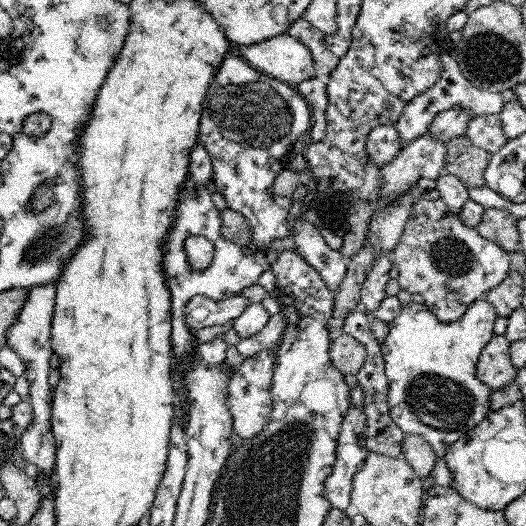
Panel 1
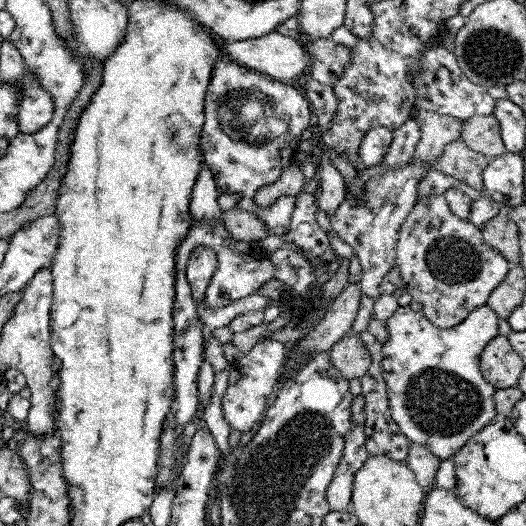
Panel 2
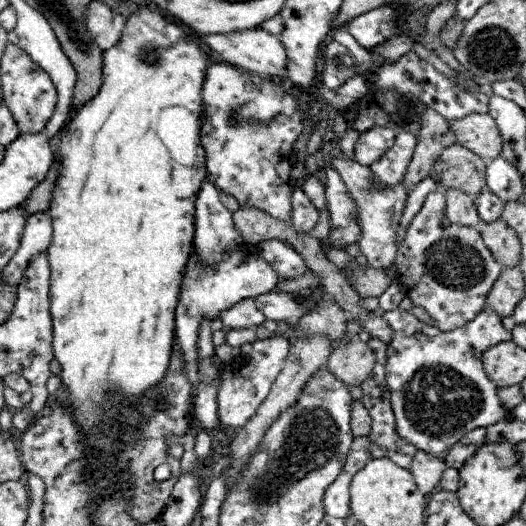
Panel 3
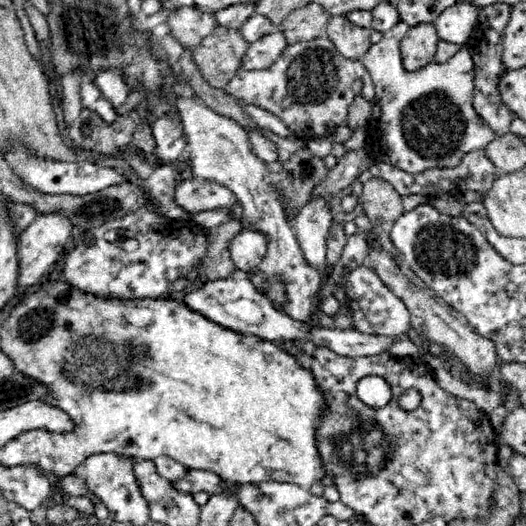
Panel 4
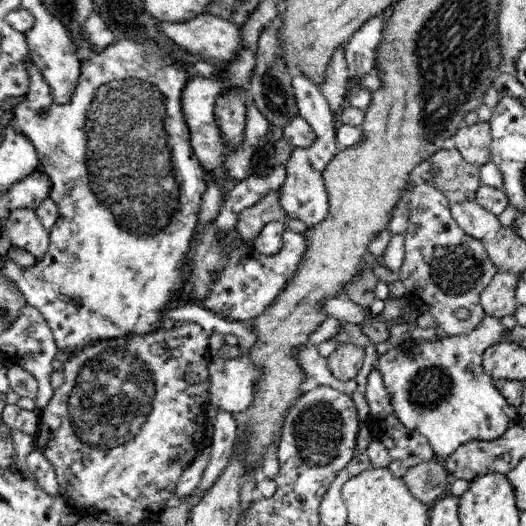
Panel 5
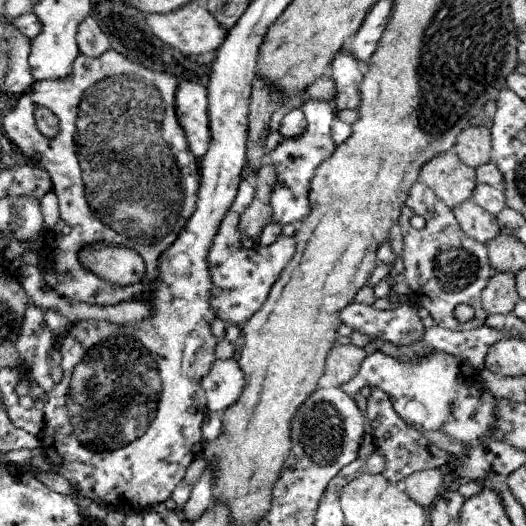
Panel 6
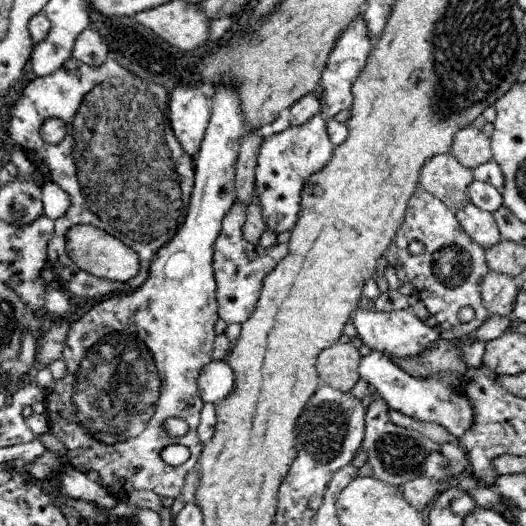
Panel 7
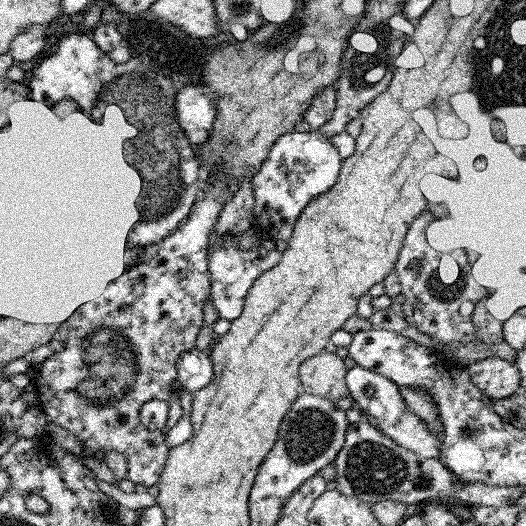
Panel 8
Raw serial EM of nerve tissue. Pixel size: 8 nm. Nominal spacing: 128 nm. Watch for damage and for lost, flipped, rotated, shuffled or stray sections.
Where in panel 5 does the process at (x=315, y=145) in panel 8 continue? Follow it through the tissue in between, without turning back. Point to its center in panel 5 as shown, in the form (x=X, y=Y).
(x=302, y=196)

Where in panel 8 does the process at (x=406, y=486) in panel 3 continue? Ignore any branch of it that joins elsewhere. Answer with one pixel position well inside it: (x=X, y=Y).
(x=343, y=521)

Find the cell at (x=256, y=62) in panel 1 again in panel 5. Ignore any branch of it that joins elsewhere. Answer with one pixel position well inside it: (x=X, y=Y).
(x=210, y=37)

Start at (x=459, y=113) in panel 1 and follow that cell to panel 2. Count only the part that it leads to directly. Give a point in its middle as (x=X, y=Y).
(x=437, y=131)

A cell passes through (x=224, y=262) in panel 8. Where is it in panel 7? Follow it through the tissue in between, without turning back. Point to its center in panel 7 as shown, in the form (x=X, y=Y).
(x=239, y=267)

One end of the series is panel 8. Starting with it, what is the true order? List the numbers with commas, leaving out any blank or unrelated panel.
8, 7, 6, 5, 4, 3, 2, 1

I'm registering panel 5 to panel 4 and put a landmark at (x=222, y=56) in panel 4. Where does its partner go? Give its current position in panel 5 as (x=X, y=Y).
(x=455, y=176)

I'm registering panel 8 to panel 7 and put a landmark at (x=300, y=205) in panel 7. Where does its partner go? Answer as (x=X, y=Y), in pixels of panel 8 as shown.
(x=306, y=209)

